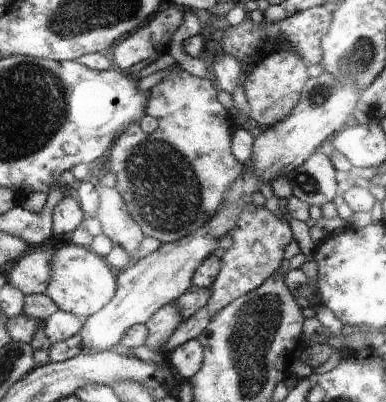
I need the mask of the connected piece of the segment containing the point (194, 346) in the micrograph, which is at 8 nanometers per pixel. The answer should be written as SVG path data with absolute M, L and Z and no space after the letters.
M196 339L177 346L170 354L169 367L183 379L191 379L201 369L203 348Z

